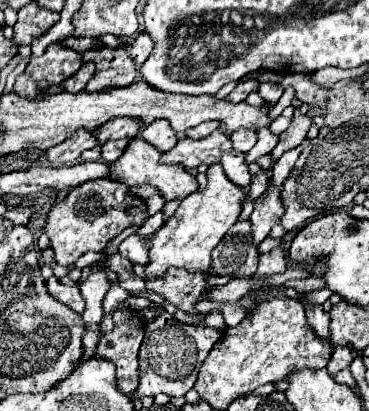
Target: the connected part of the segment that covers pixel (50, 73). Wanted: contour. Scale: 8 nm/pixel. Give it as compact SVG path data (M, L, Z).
M54 42L46 48L44 56L30 60L26 74L30 74L34 82L46 80L48 84L62 84L66 78L76 74L82 64L82 54L62 46L62 42Z

